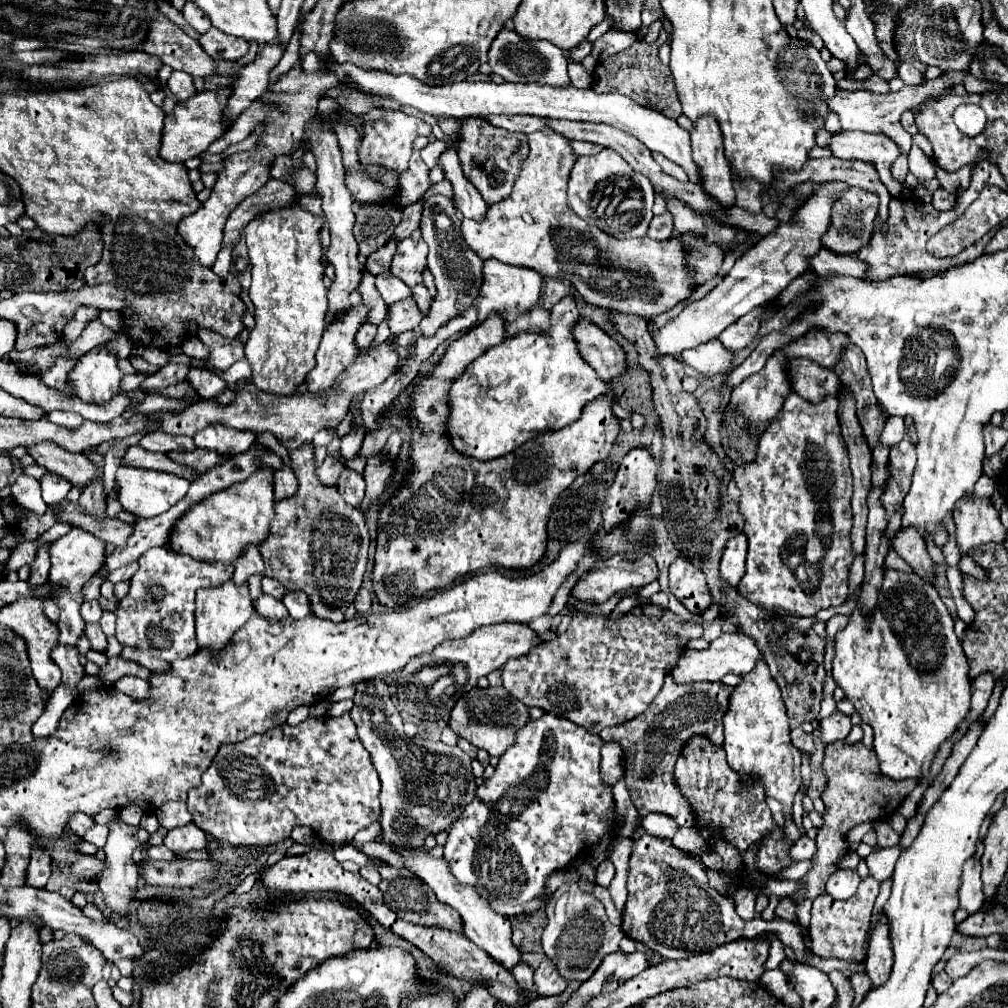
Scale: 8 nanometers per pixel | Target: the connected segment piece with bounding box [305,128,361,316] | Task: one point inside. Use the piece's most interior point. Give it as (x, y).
(337, 204)

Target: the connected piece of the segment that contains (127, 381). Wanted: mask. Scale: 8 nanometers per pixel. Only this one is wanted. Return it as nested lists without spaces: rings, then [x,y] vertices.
[[[135,372],[135,374],[129,374],[129,376],[123,376],[123,382],[121,382],[121,390],[123,392],[129,392],[129,390],[135,390],[141,386],[141,380],[149,378],[149,372]]]

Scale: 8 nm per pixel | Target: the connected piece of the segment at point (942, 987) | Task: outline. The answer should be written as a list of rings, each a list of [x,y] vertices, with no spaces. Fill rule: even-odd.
[[[941,972],[941,974],[935,974],[933,976],[933,980],[931,980],[931,984],[933,984],[933,988],[937,990],[937,994],[943,994],[949,986],[951,986],[951,978],[945,974],[945,972]]]

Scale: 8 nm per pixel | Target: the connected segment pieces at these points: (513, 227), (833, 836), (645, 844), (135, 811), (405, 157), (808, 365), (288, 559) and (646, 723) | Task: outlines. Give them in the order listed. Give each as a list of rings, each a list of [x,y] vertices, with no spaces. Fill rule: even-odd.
[[[541,130],[529,134],[531,152],[529,158],[521,164],[521,176],[517,178],[511,196],[489,206],[481,222],[463,218],[461,230],[465,244],[471,250],[475,250],[483,260],[497,258],[507,264],[529,266],[531,270],[537,270],[543,276],[567,278],[589,304],[597,304],[615,312],[637,314],[643,318],[655,318],[661,312],[667,312],[677,302],[685,300],[693,288],[693,278],[687,276],[685,272],[685,260],[679,238],[669,238],[665,242],[657,242],[651,238],[617,240],[577,218],[577,214],[569,210],[569,202],[567,202],[569,170],[577,160],[571,142],[573,140],[567,140],[563,134],[557,134],[555,130]]]
[[[843,740],[833,742],[825,748],[823,758],[823,772],[827,776],[825,790],[821,794],[825,802],[825,814],[823,814],[823,826],[817,830],[817,852],[811,858],[811,870],[801,878],[801,888],[791,896],[795,904],[803,900],[813,900],[821,894],[825,894],[825,882],[827,878],[839,870],[839,860],[849,852],[847,844],[847,832],[855,828],[861,822],[875,822],[889,818],[897,812],[903,798],[917,786],[917,780],[901,780],[893,782],[889,778],[883,778],[879,774],[877,756],[871,748],[865,748],[863,742],[857,744],[845,744]]]
[[[637,828],[637,832],[633,834],[633,842],[635,846],[629,862],[629,880],[627,880],[629,898],[623,910],[621,928],[629,938],[647,944],[649,948],[657,950],[663,958],[671,960],[689,958],[703,950],[715,950],[717,946],[733,942],[737,938],[755,938],[757,934],[769,932],[771,928],[779,934],[779,940],[783,944],[795,950],[799,962],[809,962],[811,966],[823,972],[841,970],[845,976],[863,972],[865,968],[863,964],[833,958],[823,960],[817,958],[813,952],[805,950],[805,942],[799,934],[799,924],[781,918],[743,920],[735,912],[735,900],[729,894],[721,894],[709,886],[707,868],[699,860],[695,860],[695,856],[675,848],[671,840],[651,836],[645,832],[645,828]]]
[[[127,806],[119,812],[121,820],[125,820],[125,824],[131,824],[131,826],[139,826],[139,820],[143,816],[143,810],[139,806]]]
[[[399,110],[387,112],[383,118],[363,124],[363,138],[361,138],[361,146],[359,146],[359,152],[357,152],[359,162],[363,166],[381,166],[385,170],[403,172],[409,164],[411,146],[413,146],[413,140],[417,136],[431,136],[431,126],[425,120],[407,116]]]
[[[803,358],[789,364],[789,374],[795,392],[807,402],[821,402],[825,394],[837,396],[837,390],[841,390],[843,386],[833,370],[817,366],[815,362]]]
[[[305,444],[297,450],[291,450],[289,454],[291,454],[291,468],[299,480],[299,492],[293,498],[279,500],[275,506],[277,514],[271,520],[271,532],[259,548],[265,560],[265,574],[277,578],[287,590],[305,590],[309,594],[315,616],[341,622],[345,620],[345,612],[353,604],[357,590],[363,582],[367,566],[367,550],[369,550],[369,530],[359,508],[349,506],[341,498],[337,486],[325,486],[315,476],[313,444]]]
[[[669,674],[665,676],[661,692],[643,714],[599,732],[603,742],[615,740],[623,746],[625,782],[631,800],[641,816],[647,816],[649,812],[663,812],[673,816],[679,826],[693,826],[693,810],[689,808],[689,800],[681,794],[681,788],[673,778],[673,766],[691,736],[703,734],[715,746],[723,746],[723,716],[729,710],[729,698],[733,692],[731,686],[719,682],[707,684],[707,690],[709,694],[701,692],[701,682],[677,686],[677,682],[673,682],[673,676]]]

